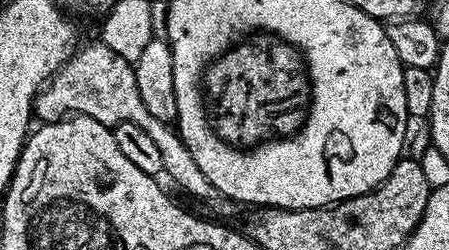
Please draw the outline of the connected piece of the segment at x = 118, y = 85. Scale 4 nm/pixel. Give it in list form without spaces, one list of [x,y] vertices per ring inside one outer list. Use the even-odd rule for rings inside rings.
[[[103,43],[86,45],[81,49],[82,46],[34,98],[33,116],[42,123],[63,121],[71,115],[96,119],[96,123],[104,123],[111,127],[120,123],[136,123],[144,127],[144,131],[148,131],[149,137],[156,142],[156,147],[160,147],[160,155],[164,155],[165,176],[170,176],[184,192],[210,203],[220,214],[232,214],[236,209],[235,202],[223,197],[222,192],[204,175],[204,171],[196,167],[196,159],[192,159],[192,151],[184,147],[177,128],[173,124],[156,119],[144,105],[132,62]]]

